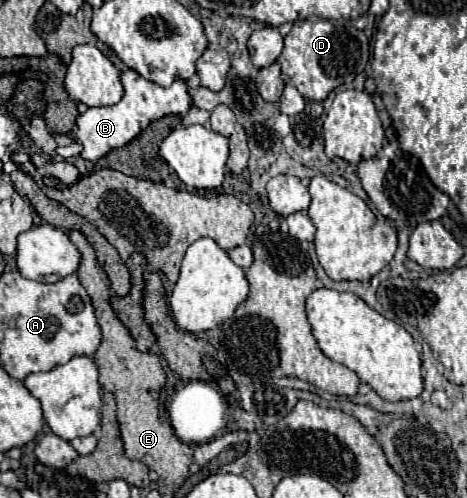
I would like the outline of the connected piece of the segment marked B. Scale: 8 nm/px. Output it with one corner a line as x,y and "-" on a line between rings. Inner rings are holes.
128,69
122,73
122,85
124,85
124,97
120,103
112,107
90,107
86,113
78,117
78,131
76,131
76,143
82,145
80,157
84,161
96,163
104,155
108,155
112,149
124,147
130,143
140,131
144,131
152,121
162,119
166,115
182,115
188,113
192,107
190,95
186,91
186,83
174,81
170,87
160,87
152,81
142,79
136,71

